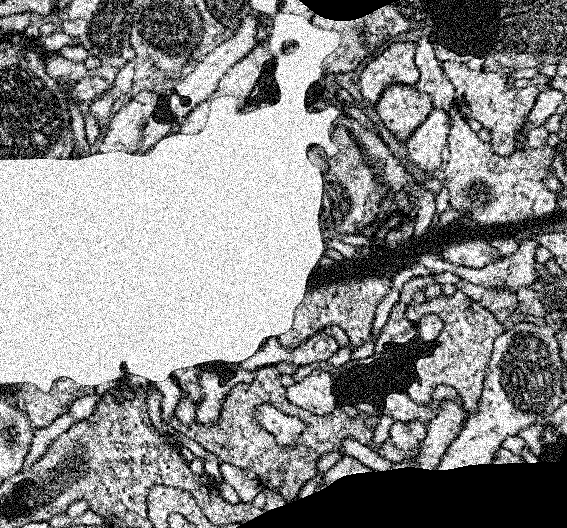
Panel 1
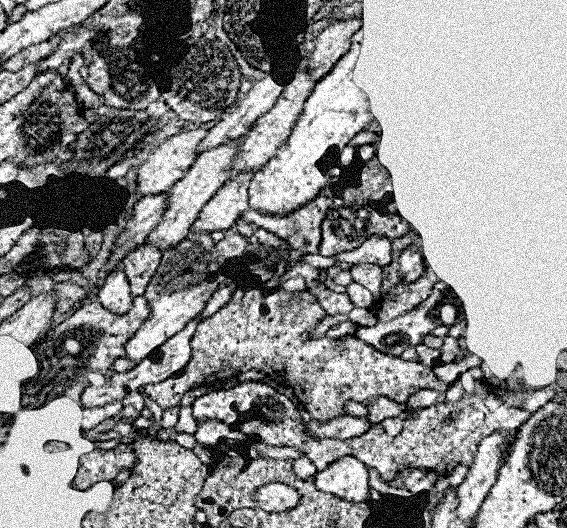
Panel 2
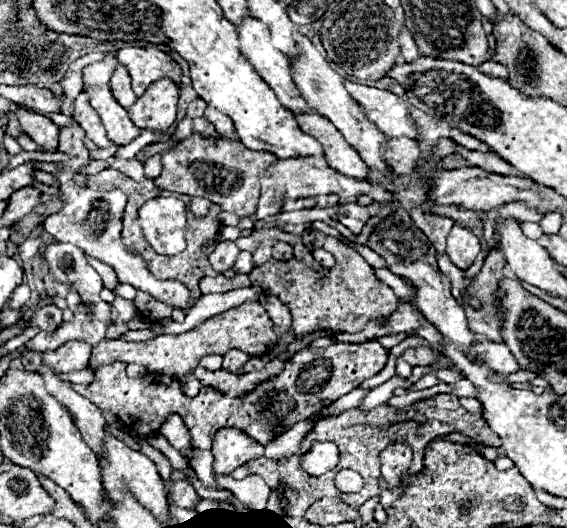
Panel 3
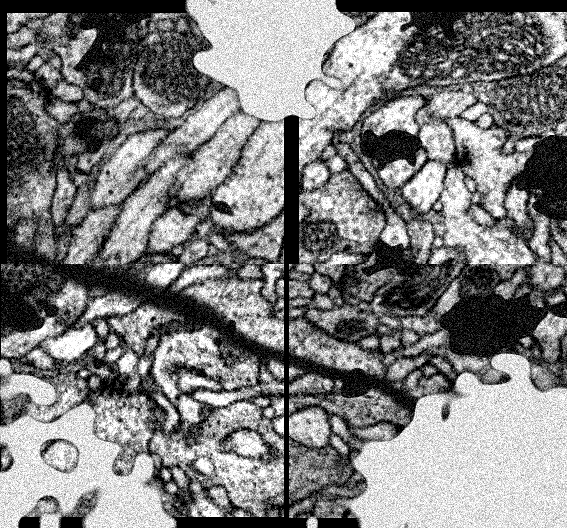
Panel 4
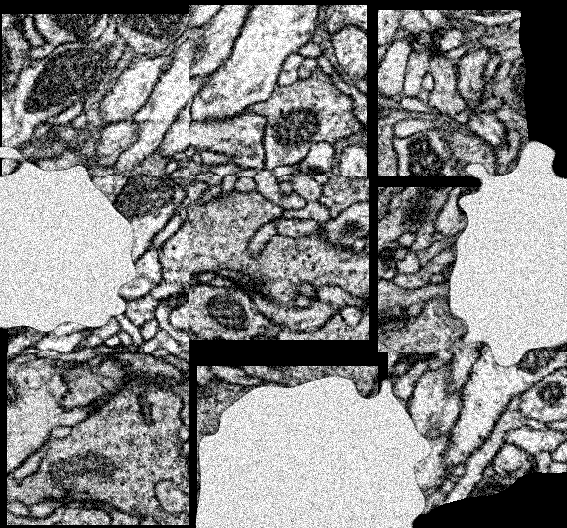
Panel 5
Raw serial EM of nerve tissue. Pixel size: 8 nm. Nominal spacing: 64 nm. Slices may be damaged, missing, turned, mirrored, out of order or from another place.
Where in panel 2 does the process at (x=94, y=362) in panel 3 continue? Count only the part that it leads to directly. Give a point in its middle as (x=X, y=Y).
(x=268, y=331)

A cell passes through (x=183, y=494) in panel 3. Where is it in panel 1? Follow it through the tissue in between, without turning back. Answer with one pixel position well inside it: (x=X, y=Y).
(x=406, y=436)

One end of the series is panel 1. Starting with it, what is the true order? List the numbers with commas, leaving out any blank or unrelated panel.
1, 4, 2, 5, 3

